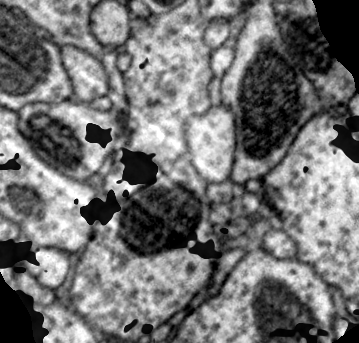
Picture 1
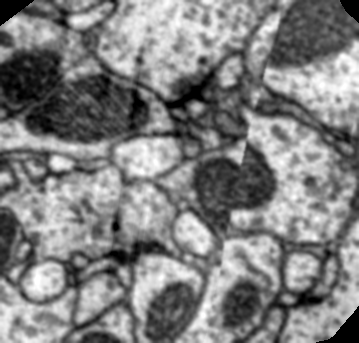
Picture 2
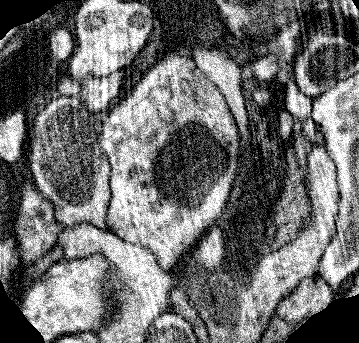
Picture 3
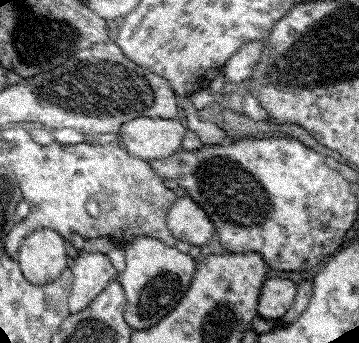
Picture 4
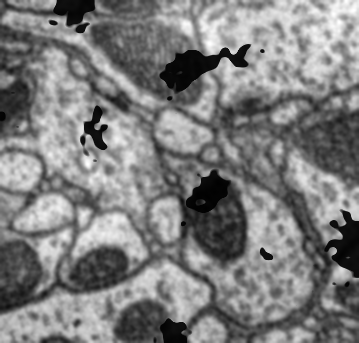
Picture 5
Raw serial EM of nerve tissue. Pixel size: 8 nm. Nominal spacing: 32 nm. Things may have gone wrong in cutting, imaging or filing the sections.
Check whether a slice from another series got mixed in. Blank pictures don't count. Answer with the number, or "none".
3

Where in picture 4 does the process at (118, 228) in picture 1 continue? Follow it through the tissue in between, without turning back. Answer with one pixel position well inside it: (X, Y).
(270, 196)

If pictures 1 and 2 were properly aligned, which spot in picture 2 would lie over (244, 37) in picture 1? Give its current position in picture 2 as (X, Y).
(33, 145)

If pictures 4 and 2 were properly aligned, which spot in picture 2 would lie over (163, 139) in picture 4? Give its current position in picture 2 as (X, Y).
(164, 155)

